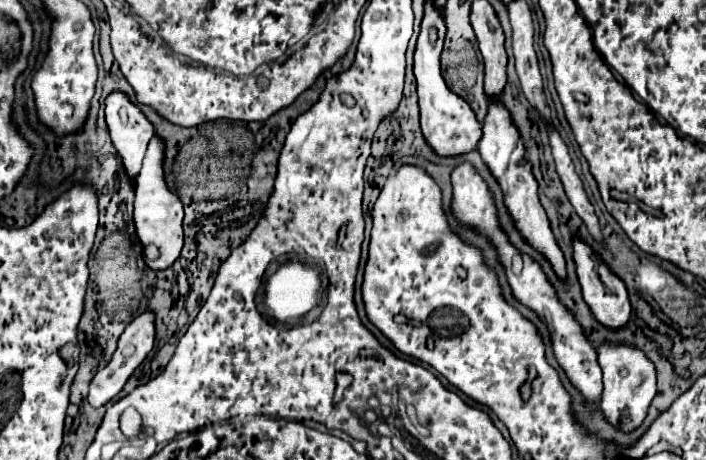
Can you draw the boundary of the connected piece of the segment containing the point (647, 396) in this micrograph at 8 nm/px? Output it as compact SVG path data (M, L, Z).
M602 343L598 347L598 361L604 373L604 391L600 407L606 419L618 425L622 431L636 429L648 411L652 397L656 395L656 367L650 357L632 343Z

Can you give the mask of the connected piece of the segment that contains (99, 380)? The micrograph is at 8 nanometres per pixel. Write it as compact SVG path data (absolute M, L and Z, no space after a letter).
M144 311L142 315L134 317L134 319L126 325L124 333L122 333L120 339L118 339L118 349L116 349L112 361L108 363L108 367L100 369L100 371L94 375L92 383L90 383L88 403L90 403L92 407L102 407L102 405L106 405L112 397L116 397L116 395L122 391L122 387L124 387L124 383L128 381L128 377L134 373L134 369L136 369L136 367L146 359L146 355L152 351L154 339L156 339L156 325L154 325L154 323L156 323L156 313L154 313L154 311Z

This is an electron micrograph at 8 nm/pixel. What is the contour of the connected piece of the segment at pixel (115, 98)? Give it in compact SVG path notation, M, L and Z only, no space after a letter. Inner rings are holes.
M112 91L104 103L112 143L128 175L136 179L142 167L146 145L154 135L154 125L146 119L138 105L128 99L124 91Z

